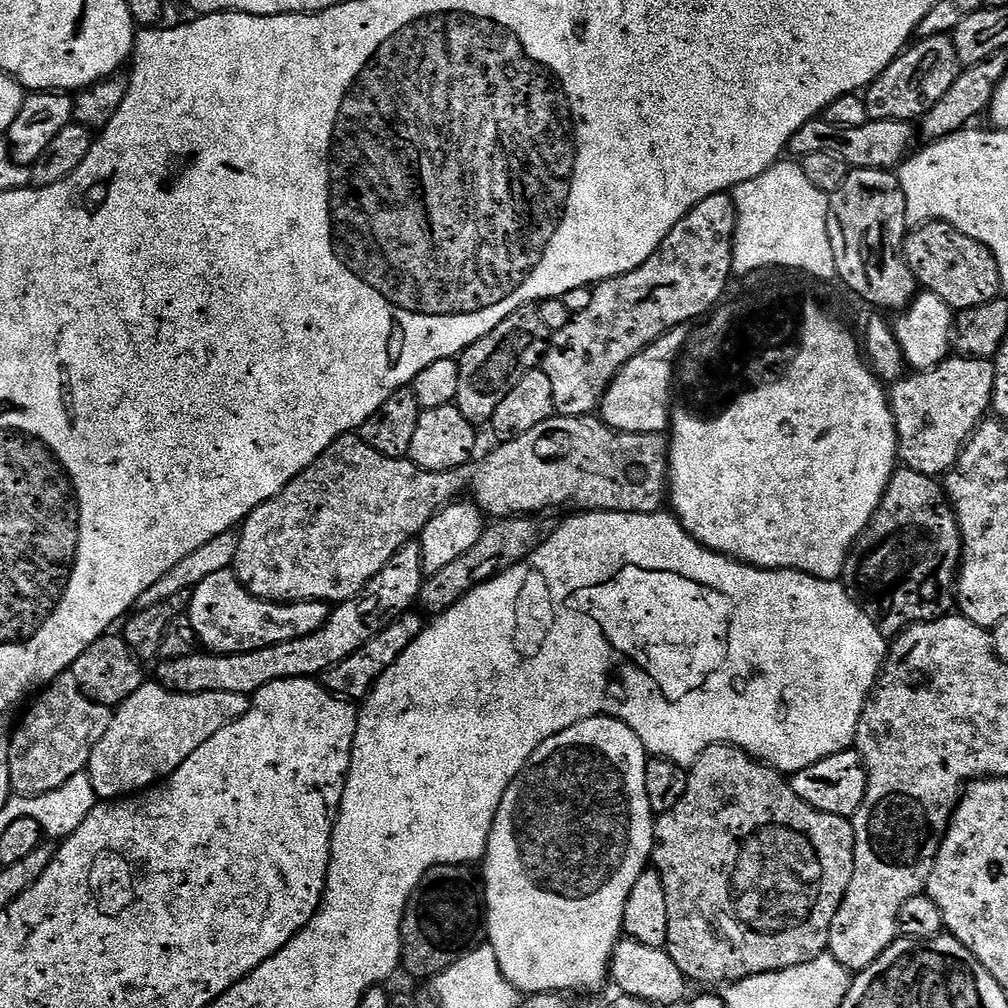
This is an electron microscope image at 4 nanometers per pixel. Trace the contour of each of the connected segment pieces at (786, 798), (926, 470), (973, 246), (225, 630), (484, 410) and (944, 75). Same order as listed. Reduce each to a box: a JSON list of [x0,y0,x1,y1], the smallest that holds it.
[[651,744,854,986],[890,354,993,478],[904,220,1001,310],[186,569,331,654],[456,310,550,425],[863,38,962,121]]

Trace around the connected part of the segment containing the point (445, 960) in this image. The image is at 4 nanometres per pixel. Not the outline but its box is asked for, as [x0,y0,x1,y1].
[400,864,486,978]

